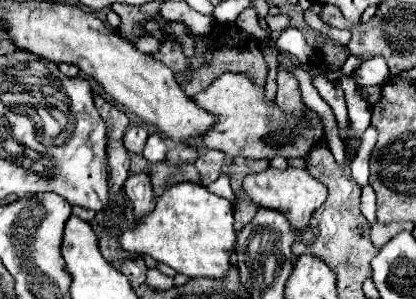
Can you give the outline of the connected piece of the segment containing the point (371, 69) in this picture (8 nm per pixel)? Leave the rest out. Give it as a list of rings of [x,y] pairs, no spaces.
[[[376,56],[376,58],[370,58],[370,60],[362,62],[360,66],[356,66],[354,72],[352,72],[352,78],[356,80],[356,84],[360,88],[364,88],[364,86],[384,86],[390,80],[390,72],[388,72],[384,58]]]

